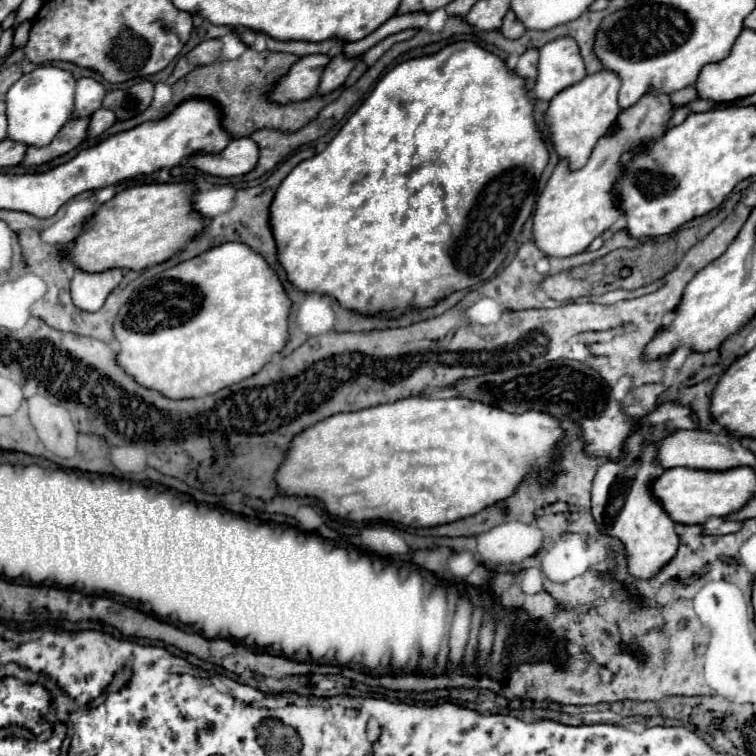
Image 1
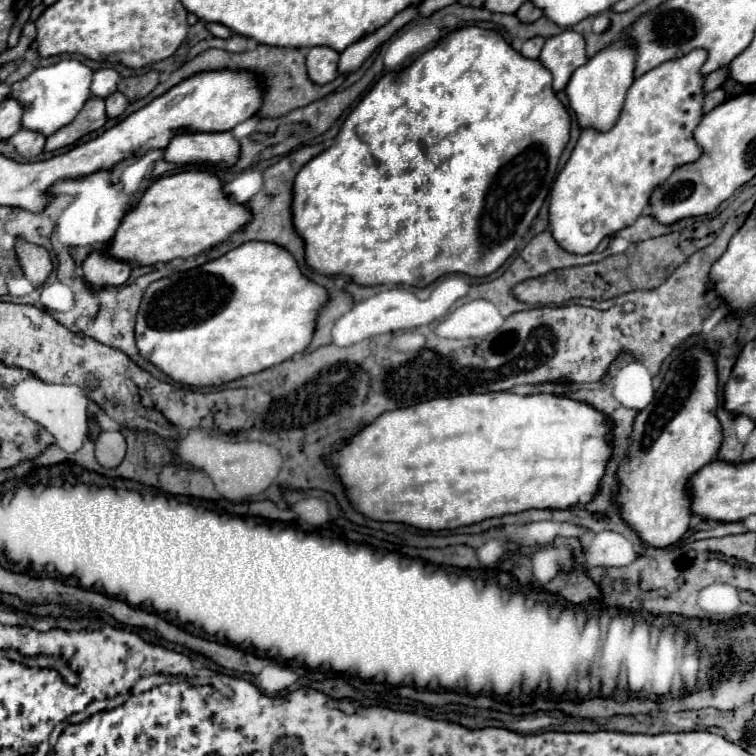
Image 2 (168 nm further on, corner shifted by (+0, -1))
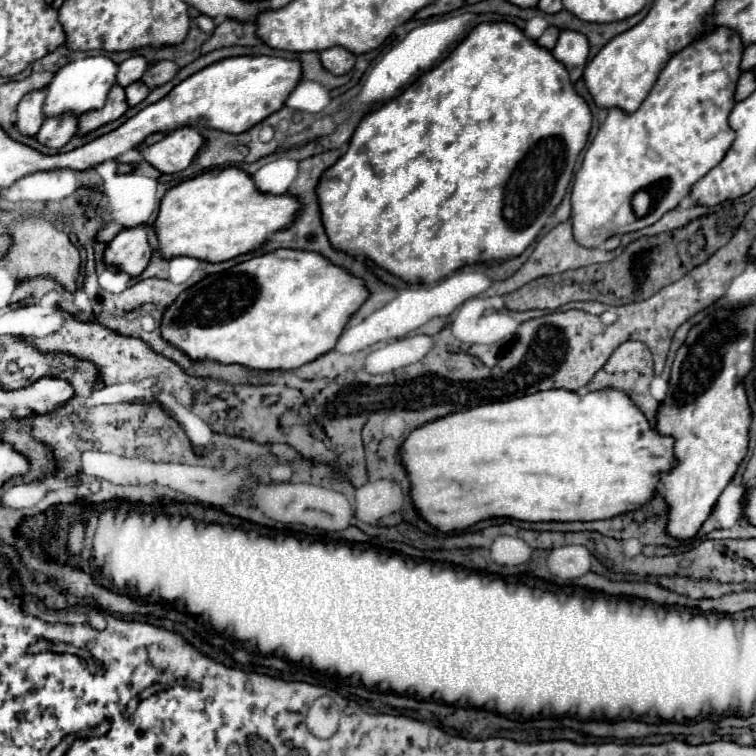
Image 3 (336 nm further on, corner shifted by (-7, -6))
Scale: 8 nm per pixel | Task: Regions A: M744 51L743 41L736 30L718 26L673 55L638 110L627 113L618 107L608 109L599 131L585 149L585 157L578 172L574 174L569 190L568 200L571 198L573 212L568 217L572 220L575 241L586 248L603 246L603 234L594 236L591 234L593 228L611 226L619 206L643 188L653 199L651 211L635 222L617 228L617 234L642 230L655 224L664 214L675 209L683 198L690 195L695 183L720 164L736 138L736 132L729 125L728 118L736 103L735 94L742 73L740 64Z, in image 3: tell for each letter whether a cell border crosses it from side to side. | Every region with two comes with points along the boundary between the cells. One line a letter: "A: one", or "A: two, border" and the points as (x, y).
A: one

